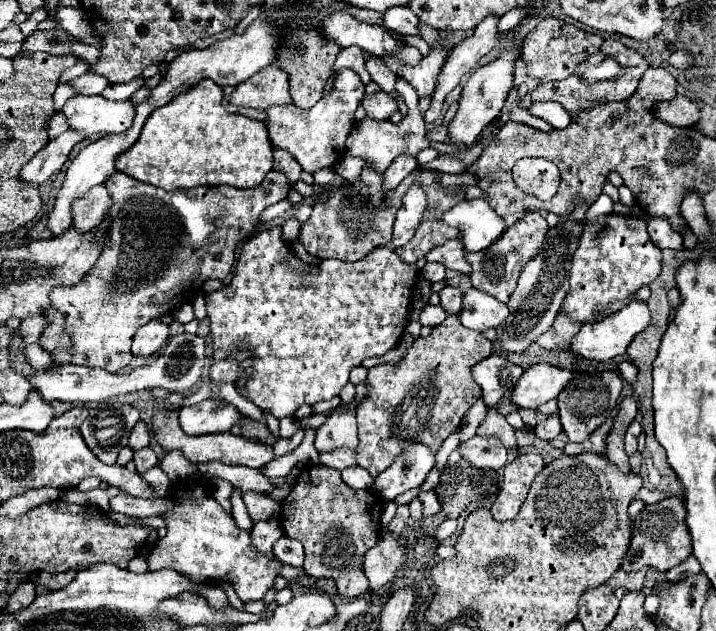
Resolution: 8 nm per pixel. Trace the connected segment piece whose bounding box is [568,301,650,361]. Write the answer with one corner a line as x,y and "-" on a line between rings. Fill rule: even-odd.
632,301
600,323
582,325
578,335
574,335
574,339
572,339
568,353
574,353
574,355
584,357
584,359
592,359
592,361
610,361
618,355
624,355
626,347
630,345
634,335
644,331
648,327
648,323
650,323
650,311
648,311
646,303
644,301

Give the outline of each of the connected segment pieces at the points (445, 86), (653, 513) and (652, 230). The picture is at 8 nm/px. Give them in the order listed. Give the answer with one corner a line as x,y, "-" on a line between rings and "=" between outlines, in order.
486,17
486,21
482,21
474,29
472,37
460,41
456,47
450,49
450,53
448,53
448,57
440,69
436,89
432,93
432,105
424,113
426,123
434,123
436,119
440,119
444,99
460,83
462,75
472,71
474,65
486,53
490,53
492,49
496,49
500,45
502,35
496,33
496,23
498,23
498,17
=
668,497
664,501
658,501
654,505
646,505
642,513
634,521
632,531
632,543
622,559
624,571
640,571
644,567
656,567
660,571
668,571
682,563
690,553
690,533
686,533
686,507
682,499
=
662,217
648,219
648,233
654,245
660,249
682,249
682,235
674,233
674,229
670,229
668,221

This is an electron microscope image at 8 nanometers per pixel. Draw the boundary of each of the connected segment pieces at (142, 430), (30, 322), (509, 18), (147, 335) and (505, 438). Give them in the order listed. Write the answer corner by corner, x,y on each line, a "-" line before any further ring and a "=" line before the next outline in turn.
140,421
140,423
136,425
136,429
130,433
130,443
128,443
128,447
130,447
132,451
140,451
140,449
148,447
148,443
150,443
148,427
146,427
146,423
=
30,317
30,319
24,319
22,321
22,327
20,327
20,337
26,341
26,343
40,343
40,335
42,331
46,329
48,321
44,317
=
514,8
510,10
508,13
501,16
498,23
498,31
501,33
507,33
509,30
516,27
527,13
528,9
=
154,319
154,321
148,321
144,327
138,329
138,333
134,335
134,341
132,341
132,353
136,357
150,357
150,355
156,355
164,343
168,341
168,325
=
490,409
486,419
478,427
478,435
496,435
502,439
502,445
506,449
518,449
514,429
506,423
504,415
500,415
496,409

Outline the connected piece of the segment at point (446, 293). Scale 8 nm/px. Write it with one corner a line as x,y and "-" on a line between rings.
448,285
440,291
440,305
446,309
446,313
458,315
462,311
462,297
464,297
464,293
458,287

